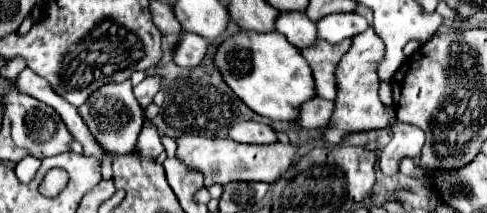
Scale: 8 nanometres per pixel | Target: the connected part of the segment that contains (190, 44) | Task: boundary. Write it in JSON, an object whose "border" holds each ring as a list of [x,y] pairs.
{"border":[[[180,32],[178,36],[182,36],[182,44],[178,44],[178,52],[172,52],[174,62],[182,68],[200,66],[208,52],[210,42],[198,34],[188,34],[188,32]]]}

